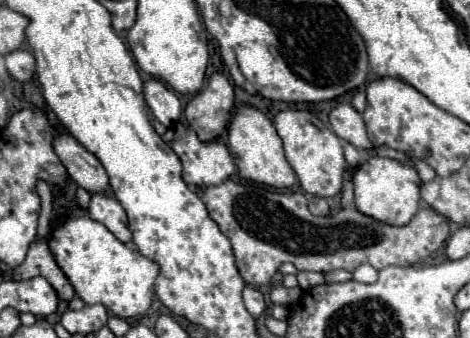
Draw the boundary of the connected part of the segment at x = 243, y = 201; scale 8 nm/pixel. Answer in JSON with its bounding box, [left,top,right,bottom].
[202,180,450,286]

